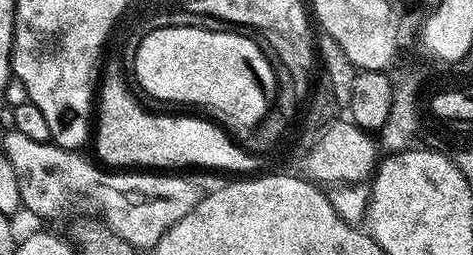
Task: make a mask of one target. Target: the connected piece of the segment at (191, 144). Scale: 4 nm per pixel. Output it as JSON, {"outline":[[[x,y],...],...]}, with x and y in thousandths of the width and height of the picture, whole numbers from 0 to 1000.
{"outline":[[[235,259],[233,275],[218,275],[214,290],[214,333],[205,353],[205,475],[197,494],[197,573],[209,600],[207,631],[224,643],[235,659],[370,659],[362,651],[448,651],[455,667],[518,667],[514,675],[535,671],[535,635],[531,620],[516,616],[516,576],[503,557],[488,557],[488,541],[463,494],[452,494],[446,478],[436,478],[429,463],[368,463],[362,447],[317,447],[315,435],[302,431],[302,416],[290,388],[277,373],[277,353],[268,341],[271,310],[254,290],[252,275]]]}

